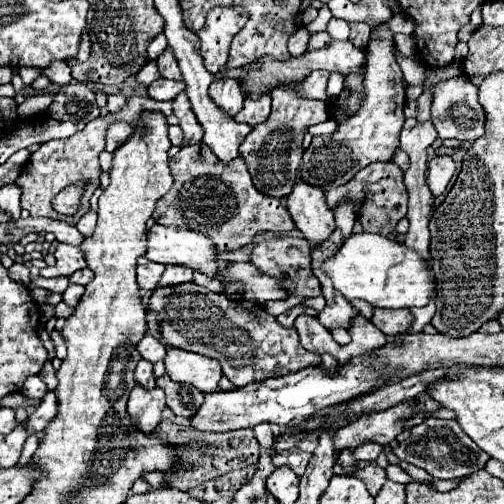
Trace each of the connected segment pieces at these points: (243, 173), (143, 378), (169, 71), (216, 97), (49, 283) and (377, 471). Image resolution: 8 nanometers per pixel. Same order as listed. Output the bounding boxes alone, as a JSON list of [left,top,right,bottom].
[[152,143,294,251],[134,359,156,389],[158,49,182,81],[208,79,244,117],[32,277,68,293],[354,465,386,497]]

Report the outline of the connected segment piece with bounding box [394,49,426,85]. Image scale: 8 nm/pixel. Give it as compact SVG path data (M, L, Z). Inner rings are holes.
M394 49L394 53L396 53L396 61L404 73L404 81L408 85L424 85L424 79L426 79L424 67L414 57L404 57L398 49Z

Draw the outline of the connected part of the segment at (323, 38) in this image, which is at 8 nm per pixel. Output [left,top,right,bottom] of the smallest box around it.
[308,31,330,49]

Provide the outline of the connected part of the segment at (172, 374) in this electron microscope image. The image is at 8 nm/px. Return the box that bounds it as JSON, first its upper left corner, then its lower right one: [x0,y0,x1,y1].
[164,347,222,393]

